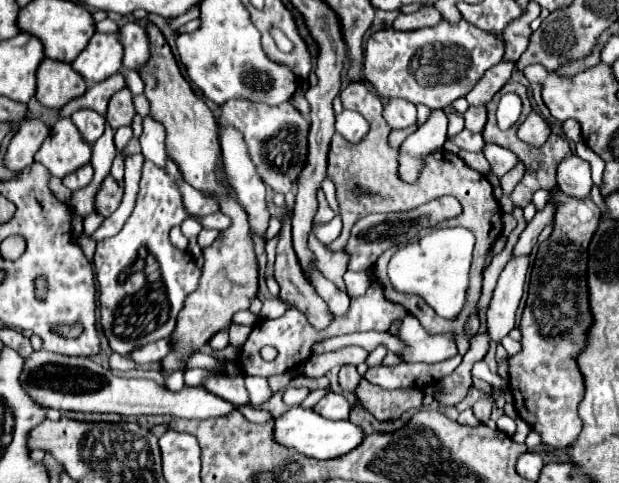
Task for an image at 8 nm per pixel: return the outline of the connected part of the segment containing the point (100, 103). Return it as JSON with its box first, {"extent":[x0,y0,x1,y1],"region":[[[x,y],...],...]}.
{"extent":[58,73,126,119],"region":[[[118,73],[112,75],[112,77],[108,77],[108,79],[104,79],[104,81],[100,81],[100,83],[96,83],[96,85],[90,85],[82,97],[72,99],[70,103],[66,103],[66,105],[58,111],[58,119],[70,117],[70,115],[72,115],[74,111],[78,111],[78,109],[94,109],[96,113],[100,113],[102,117],[106,117],[108,99],[110,99],[118,89],[122,89],[122,87],[126,87],[126,85],[124,85],[122,75],[118,75]]]}

